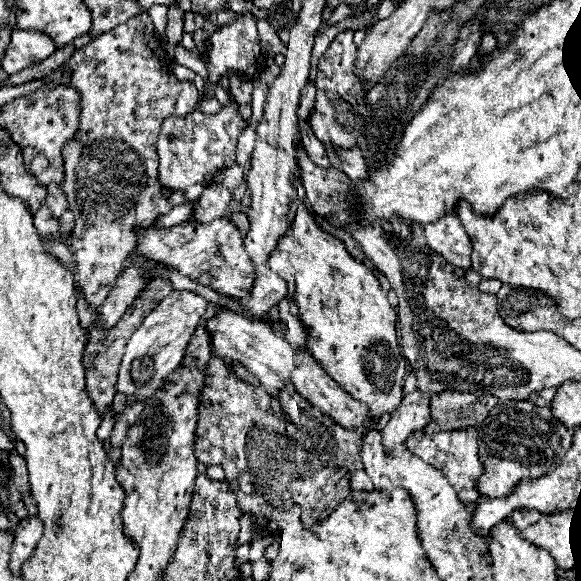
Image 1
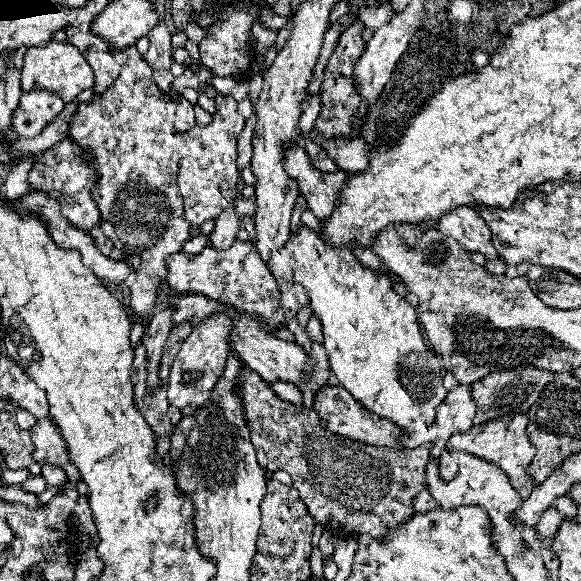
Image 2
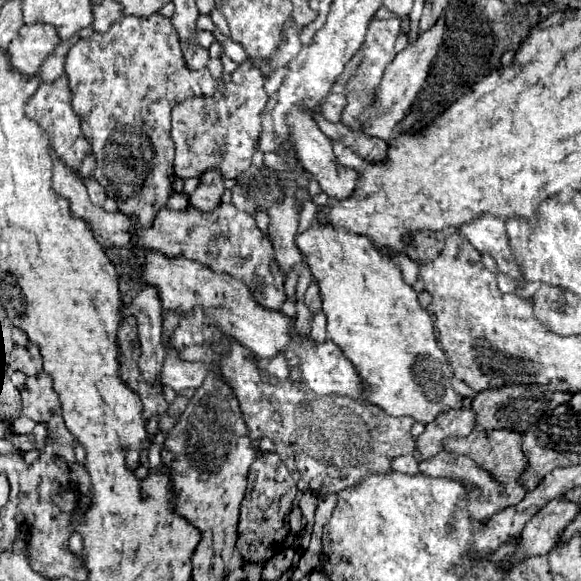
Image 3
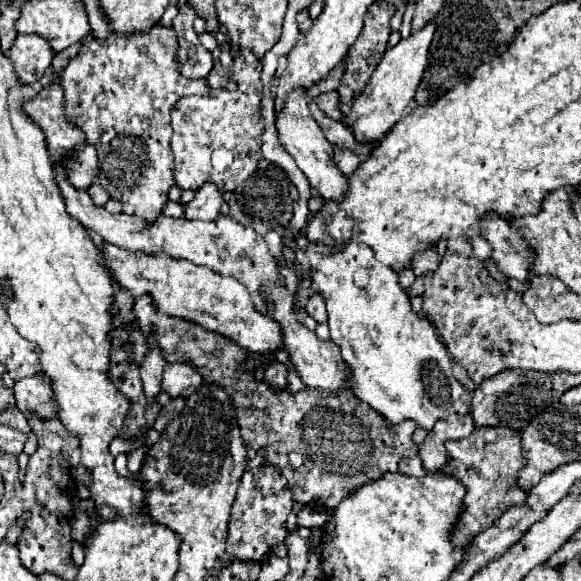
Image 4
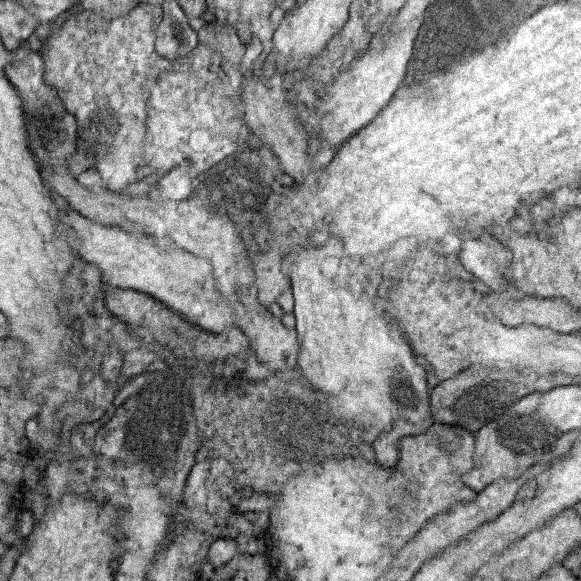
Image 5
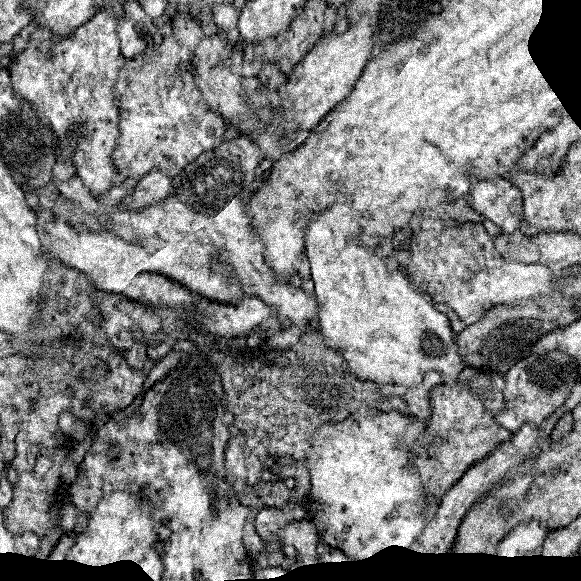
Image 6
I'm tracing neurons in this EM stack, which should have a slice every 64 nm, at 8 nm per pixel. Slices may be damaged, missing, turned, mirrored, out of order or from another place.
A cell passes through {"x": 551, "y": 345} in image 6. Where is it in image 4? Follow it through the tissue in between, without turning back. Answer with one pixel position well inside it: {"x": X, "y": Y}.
{"x": 573, "y": 397}

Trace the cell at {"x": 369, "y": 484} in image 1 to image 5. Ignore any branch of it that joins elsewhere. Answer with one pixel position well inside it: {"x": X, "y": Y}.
{"x": 365, "y": 453}

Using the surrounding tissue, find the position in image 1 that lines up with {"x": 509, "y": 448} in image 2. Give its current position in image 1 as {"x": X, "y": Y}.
{"x": 456, "y": 464}

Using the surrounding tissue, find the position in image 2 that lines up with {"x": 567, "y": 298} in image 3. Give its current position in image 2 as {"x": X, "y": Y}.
{"x": 553, "y": 279}

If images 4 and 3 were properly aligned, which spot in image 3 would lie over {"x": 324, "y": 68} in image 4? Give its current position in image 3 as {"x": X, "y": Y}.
{"x": 325, "y": 75}

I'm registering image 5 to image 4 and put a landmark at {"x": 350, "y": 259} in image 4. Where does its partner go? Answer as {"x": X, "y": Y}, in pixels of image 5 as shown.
{"x": 320, "y": 248}

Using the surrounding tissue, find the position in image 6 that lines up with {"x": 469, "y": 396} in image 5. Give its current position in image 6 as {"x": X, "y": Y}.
{"x": 494, "y": 338}

